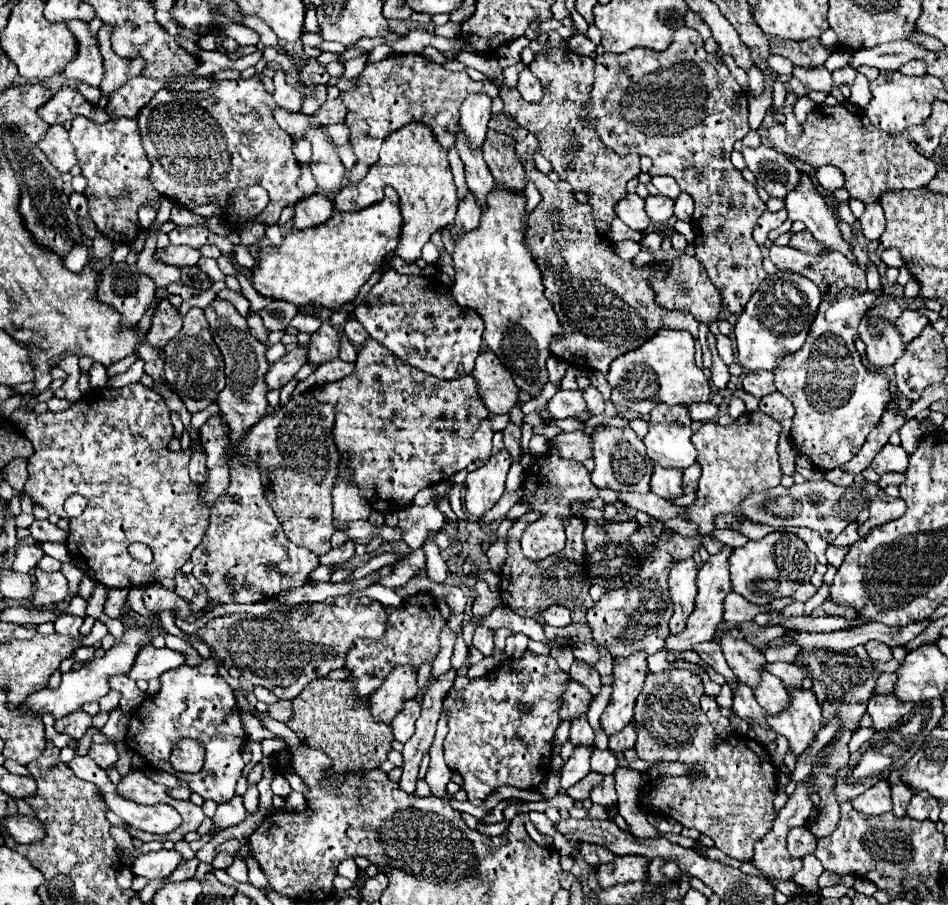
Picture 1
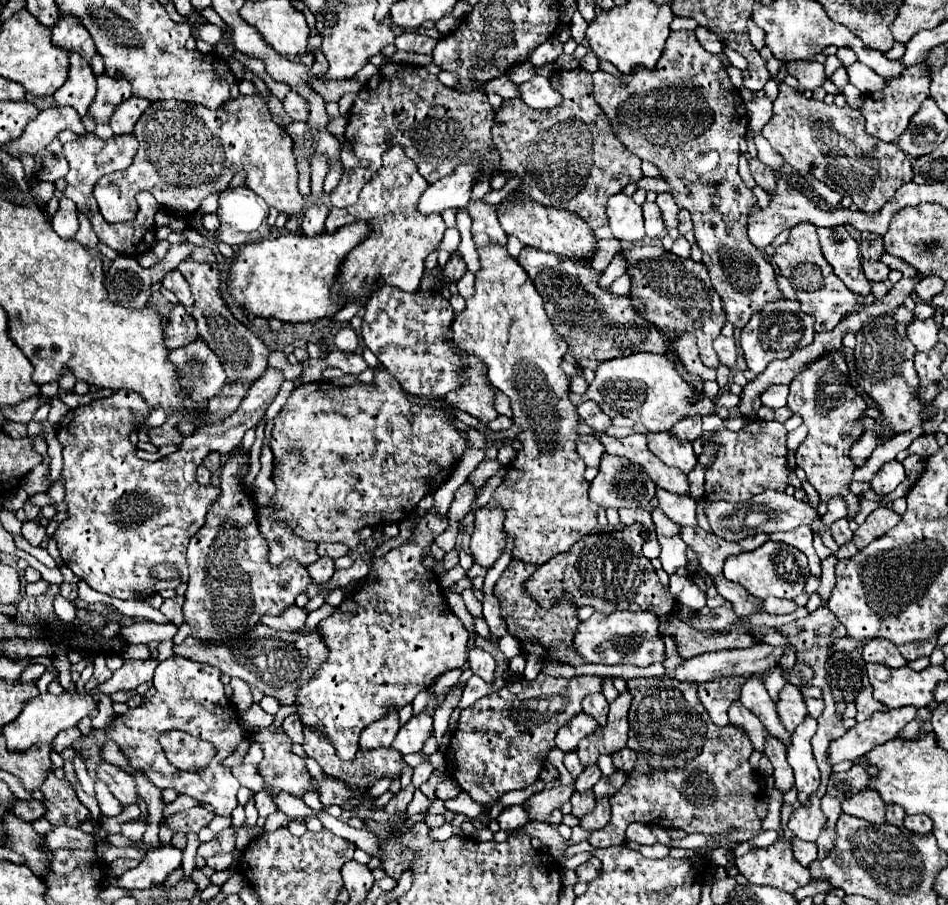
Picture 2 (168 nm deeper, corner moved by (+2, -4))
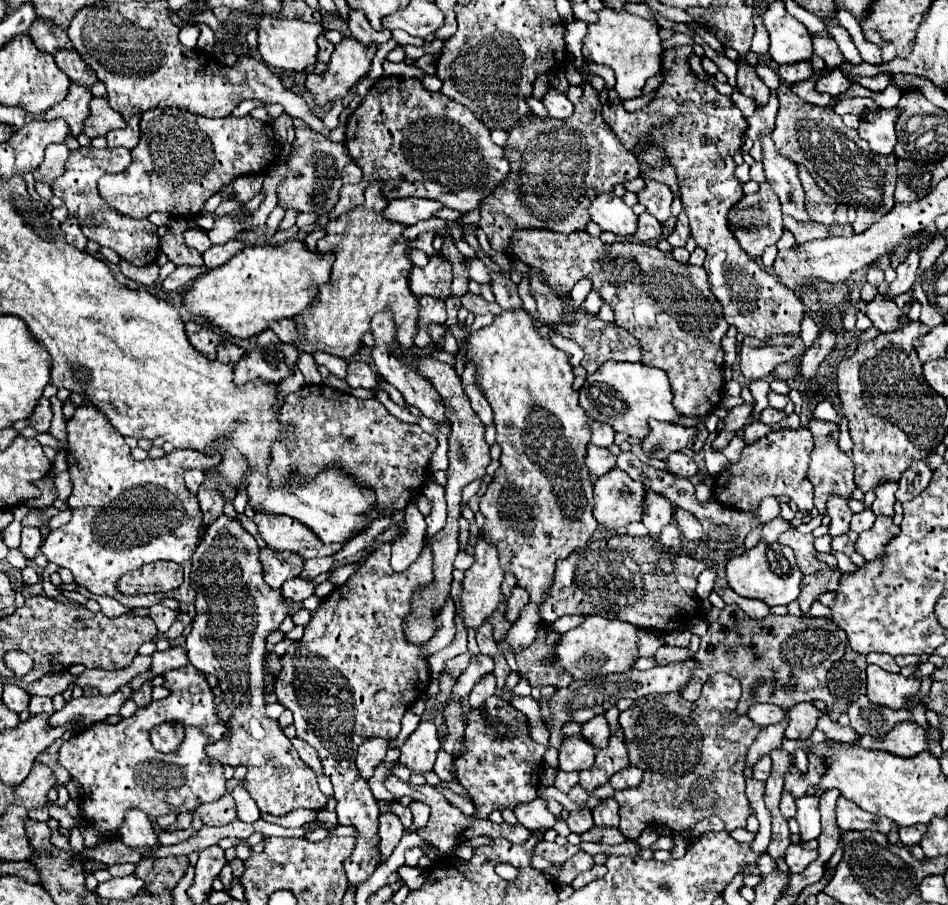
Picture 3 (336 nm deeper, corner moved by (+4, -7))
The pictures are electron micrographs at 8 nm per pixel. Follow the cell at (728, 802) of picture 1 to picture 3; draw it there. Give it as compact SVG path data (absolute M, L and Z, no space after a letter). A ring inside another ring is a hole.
M726 674L710 676L704 694L698 702L684 700L678 692L668 696L640 698L632 708L620 712L620 726L624 742L630 754L630 764L636 764L644 772L644 780L638 788L616 792L616 802L620 804L620 832L636 840L640 832L650 824L664 824L672 832L684 832L692 828L698 820L706 816L718 816L728 832L736 828L746 828L746 818L752 814L745 794L745 760L760 726L748 716L736 714L736 704L740 700L740 682Z

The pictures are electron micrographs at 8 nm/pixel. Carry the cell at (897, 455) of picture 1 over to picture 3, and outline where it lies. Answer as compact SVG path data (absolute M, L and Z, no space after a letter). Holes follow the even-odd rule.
M884 482L880 484L874 492L876 492L876 500L872 504L872 512L876 516L890 516L894 518L894 494L898 490L898 484L896 482Z

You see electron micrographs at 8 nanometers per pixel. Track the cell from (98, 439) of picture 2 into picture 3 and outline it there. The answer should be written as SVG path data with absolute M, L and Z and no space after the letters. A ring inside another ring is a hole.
M82 404L68 420L68 464L70 464L70 478L72 478L72 494L68 498L72 520L58 530L50 530L48 538L44 540L42 554L48 558L48 562L54 562L60 568L68 568L74 576L74 582L78 586L84 586L92 594L110 596L126 608L140 608L140 606L150 608L158 602L159 594L134 595L128 598L116 590L116 580L124 572L140 568L146 562L172 560L184 568L184 584L163 595L186 604L194 604L196 591L191 581L190 558L200 540L198 530L202 524L202 512L196 495L186 496L186 486L182 476L190 468L210 470L212 466L218 464L218 456L208 456L196 450L172 450L162 458L146 458L144 462L134 460L128 444L124 442L124 436L120 436L120 432L112 428L110 420L104 414L100 414L100 410L94 408L92 404Z

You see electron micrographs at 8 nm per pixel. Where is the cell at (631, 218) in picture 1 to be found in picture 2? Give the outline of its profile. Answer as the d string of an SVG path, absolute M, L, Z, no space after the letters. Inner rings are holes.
M616 193L614 197L608 199L606 215L610 219L610 229L614 237L622 241L636 243L640 241L644 233L644 217L642 217L642 207L634 203L632 197L624 193Z

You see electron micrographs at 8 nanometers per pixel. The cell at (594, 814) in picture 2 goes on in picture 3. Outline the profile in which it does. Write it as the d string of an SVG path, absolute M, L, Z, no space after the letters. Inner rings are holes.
M592 828L580 836L584 842L602 842L602 844L616 845L628 840L622 832L616 828Z

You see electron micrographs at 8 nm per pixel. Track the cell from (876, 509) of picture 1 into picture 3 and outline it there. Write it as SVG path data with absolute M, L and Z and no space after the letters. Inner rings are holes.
M878 516L874 526L868 532L862 532L858 542L856 542L856 550L868 560L876 560L882 556L886 544L896 538L900 534L900 526L896 526L888 516Z

